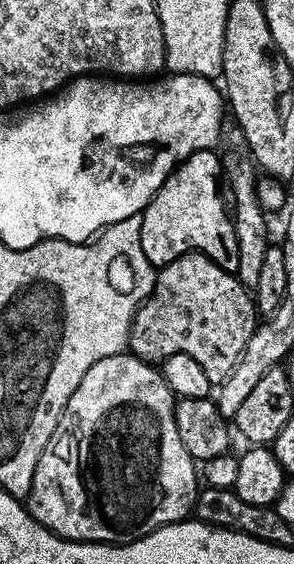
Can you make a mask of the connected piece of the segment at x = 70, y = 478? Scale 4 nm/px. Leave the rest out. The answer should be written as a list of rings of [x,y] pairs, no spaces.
[[[130,352],[114,354],[105,360],[97,360],[89,372],[77,384],[73,396],[69,396],[69,404],[65,404],[63,415],[59,418],[57,428],[45,444],[45,452],[41,452],[41,460],[37,460],[37,468],[33,472],[33,484],[28,492],[25,505],[27,511],[47,530],[52,530],[58,538],[66,538],[68,542],[101,542],[104,544],[122,544],[144,538],[159,526],[167,526],[171,522],[182,522],[192,513],[197,493],[197,462],[185,452],[185,444],[181,444],[181,432],[175,419],[175,403],[177,396],[167,386],[162,373],[152,363],[142,362]]]

